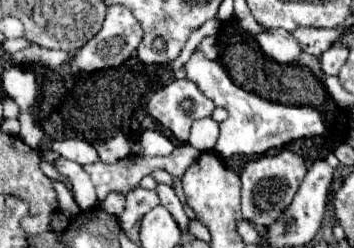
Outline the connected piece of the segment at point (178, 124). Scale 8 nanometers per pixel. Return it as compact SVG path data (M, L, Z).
M175 79L167 87L159 89L147 103L147 113L163 123L179 141L189 137L191 123L201 117L209 117L215 105L207 99L199 87L189 79Z

